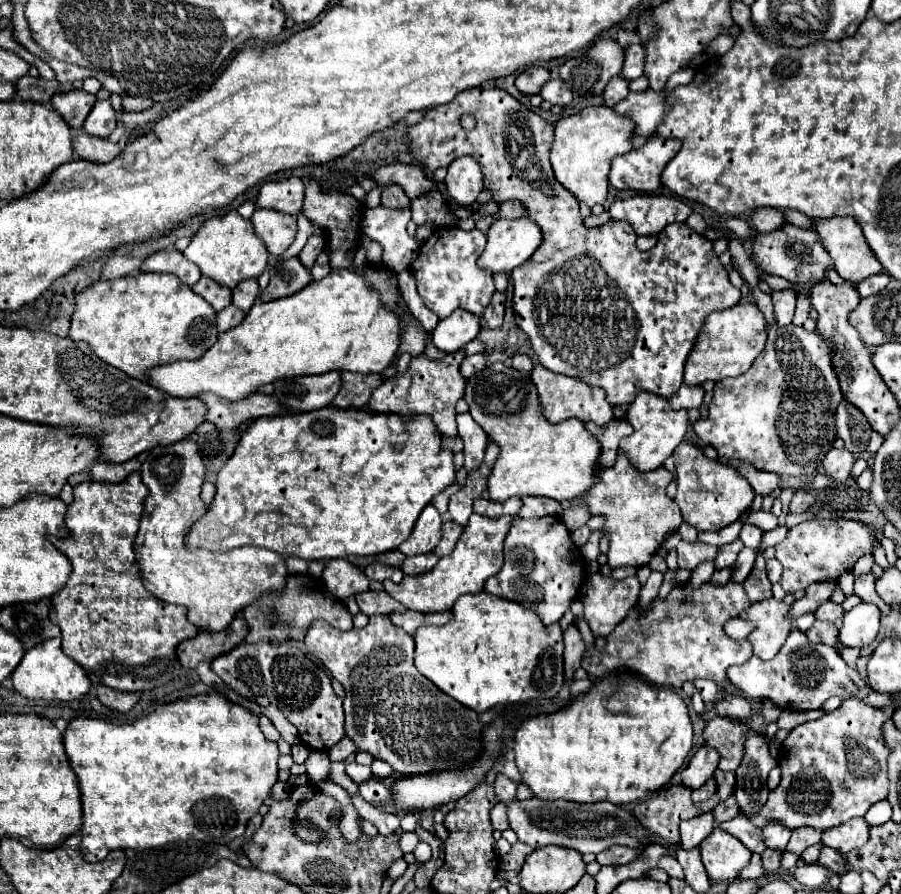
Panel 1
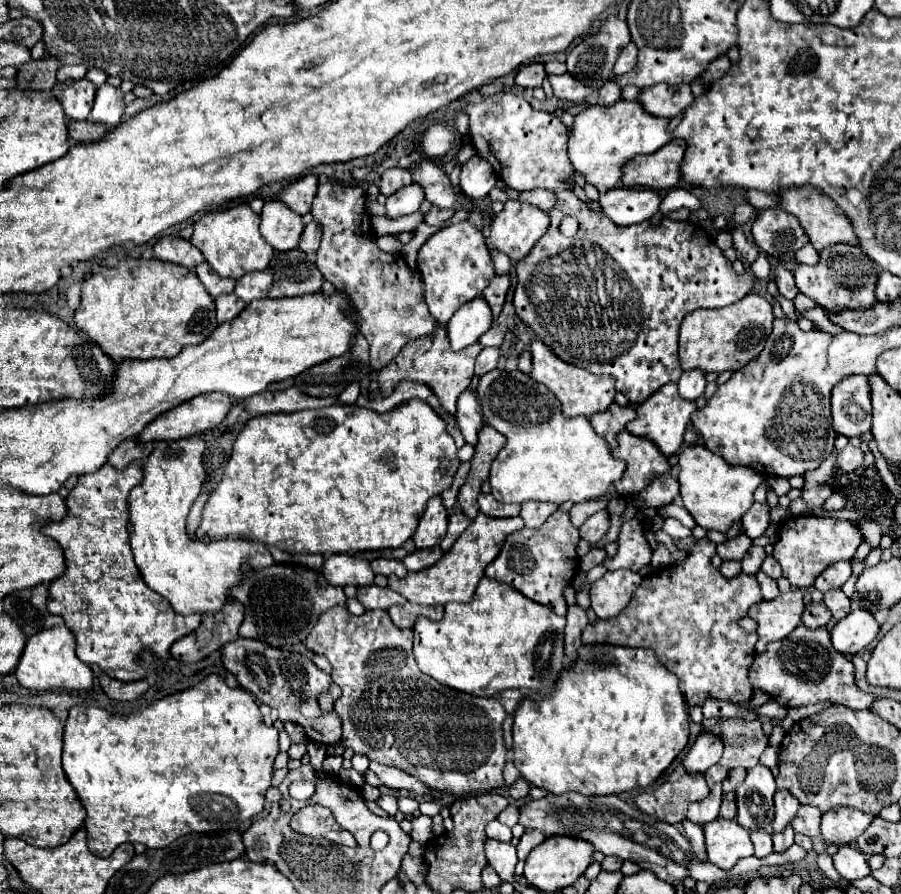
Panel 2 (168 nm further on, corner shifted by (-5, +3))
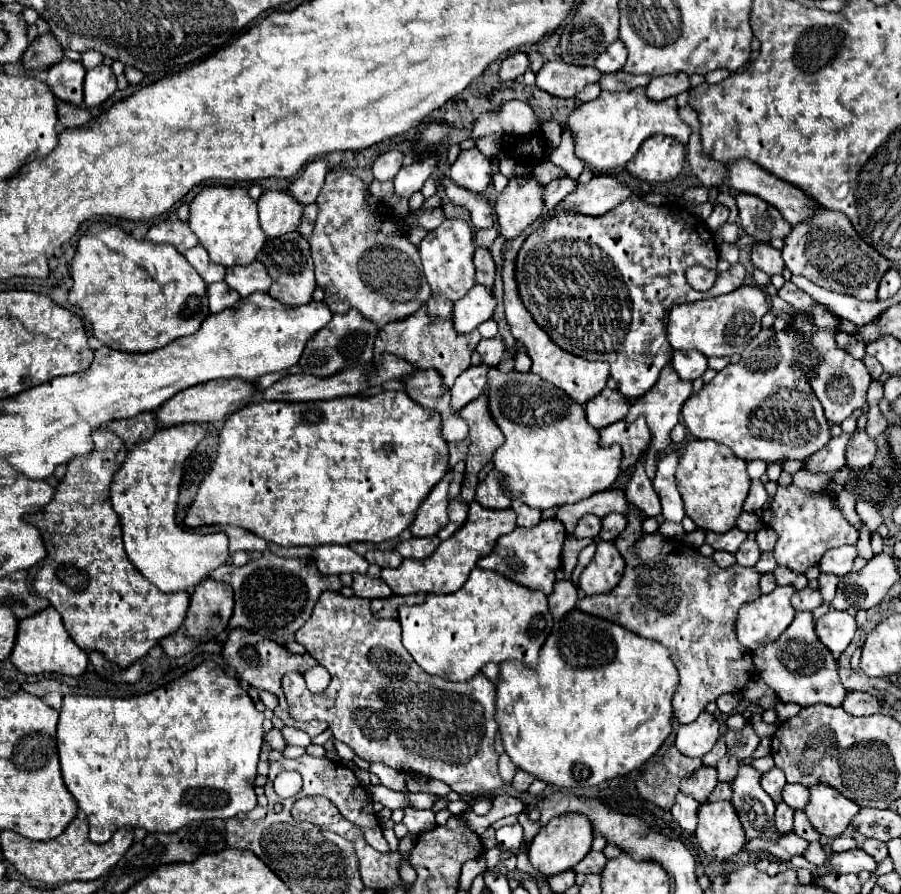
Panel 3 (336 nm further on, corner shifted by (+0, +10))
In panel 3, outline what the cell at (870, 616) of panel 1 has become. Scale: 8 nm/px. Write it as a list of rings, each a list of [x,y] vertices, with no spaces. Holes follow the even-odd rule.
[[[830,609],[826,615],[816,619],[816,627],[814,627],[818,639],[822,641],[824,647],[832,651],[834,657],[840,657],[842,651],[850,645],[856,629],[858,625],[854,615],[836,609]]]

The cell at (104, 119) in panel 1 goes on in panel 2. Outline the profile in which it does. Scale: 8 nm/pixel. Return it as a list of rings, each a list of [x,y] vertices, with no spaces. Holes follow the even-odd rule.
[[[105,84],[97,90],[93,110],[89,114],[91,122],[105,124],[107,128],[115,128],[121,122],[125,104],[123,104],[123,92],[111,84]]]

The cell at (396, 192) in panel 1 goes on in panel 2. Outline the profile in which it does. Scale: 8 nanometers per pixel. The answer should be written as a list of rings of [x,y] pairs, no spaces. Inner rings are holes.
[[[389,168],[389,170],[381,176],[379,188],[381,188],[381,194],[391,196],[391,194],[395,194],[397,190],[401,190],[403,186],[409,186],[411,182],[413,182],[413,180],[411,180],[411,176],[409,176],[409,170],[405,170],[405,168]]]

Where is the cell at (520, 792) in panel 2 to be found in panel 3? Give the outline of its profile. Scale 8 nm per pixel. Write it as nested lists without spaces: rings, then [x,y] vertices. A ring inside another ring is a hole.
[[[518,769],[516,775],[514,775],[514,781],[512,781],[512,787],[514,787],[516,791],[528,791],[528,787],[530,787],[532,781],[534,781],[534,777],[532,777],[530,773]]]

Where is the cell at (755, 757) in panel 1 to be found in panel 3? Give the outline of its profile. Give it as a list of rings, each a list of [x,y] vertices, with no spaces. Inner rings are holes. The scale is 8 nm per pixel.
[[[740,765],[740,773],[732,783],[732,789],[734,789],[732,805],[742,821],[748,841],[752,839],[778,841],[786,833],[780,833],[778,829],[774,829],[772,797],[764,793],[758,777],[760,773],[756,769],[752,769],[750,765]]]

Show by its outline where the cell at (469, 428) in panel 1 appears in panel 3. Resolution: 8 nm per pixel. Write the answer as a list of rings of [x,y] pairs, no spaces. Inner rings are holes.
[[[470,365],[460,373],[456,383],[452,385],[452,409],[460,411],[464,405],[468,405],[472,399],[476,399],[484,387],[486,387],[486,375],[488,375],[488,365]]]

